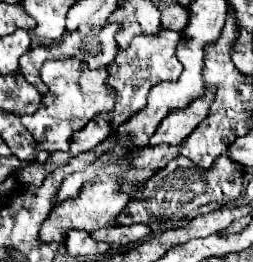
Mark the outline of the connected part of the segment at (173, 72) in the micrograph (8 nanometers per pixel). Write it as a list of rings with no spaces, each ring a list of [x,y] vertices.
[[[160,28],[156,36],[136,36],[126,50],[120,50],[114,58],[114,62],[108,66],[108,84],[116,88],[116,108],[108,114],[94,116],[80,132],[74,134],[74,142],[70,146],[70,156],[78,156],[82,152],[92,150],[96,144],[100,144],[106,136],[110,136],[120,124],[124,124],[132,114],[140,112],[146,104],[146,96],[152,86],[164,82],[164,80],[178,80],[182,72],[182,64],[176,58],[176,46],[180,42],[180,34],[174,30]]]

